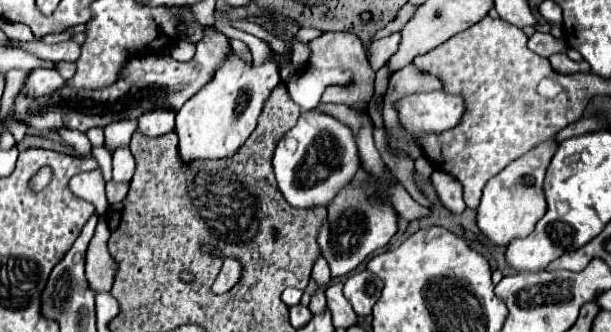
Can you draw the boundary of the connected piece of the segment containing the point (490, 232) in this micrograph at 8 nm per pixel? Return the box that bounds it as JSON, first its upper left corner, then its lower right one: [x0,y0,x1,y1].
[477,137,557,245]

